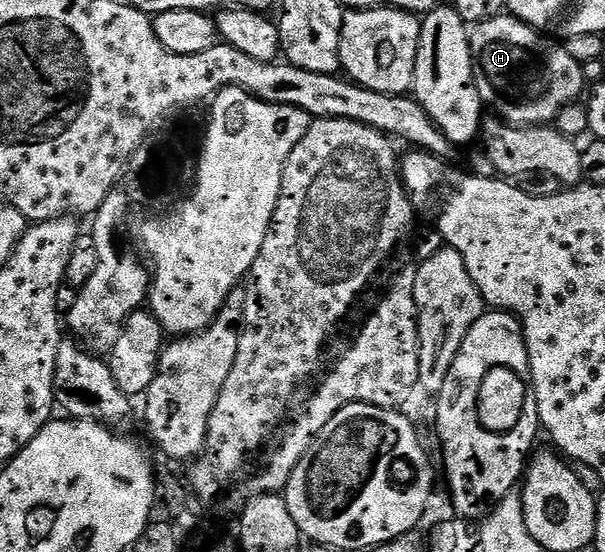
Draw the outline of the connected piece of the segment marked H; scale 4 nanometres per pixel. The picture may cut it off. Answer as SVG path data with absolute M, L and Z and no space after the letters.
M495 16L475 25L470 33L473 74L481 104L491 111L493 108L501 121L518 128L548 126L565 106L577 103L585 95L583 67L570 58L567 47L555 44L548 34L531 28L517 16Z

